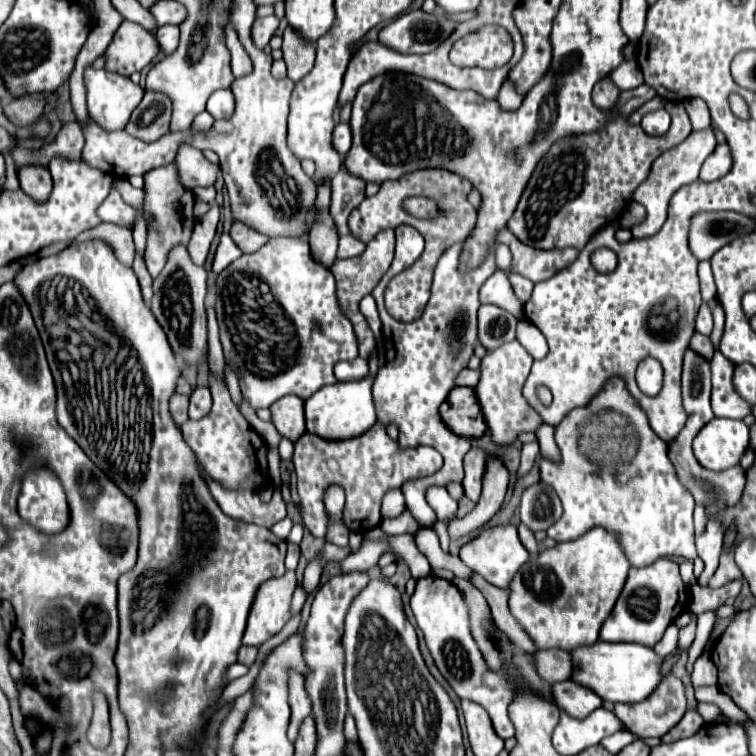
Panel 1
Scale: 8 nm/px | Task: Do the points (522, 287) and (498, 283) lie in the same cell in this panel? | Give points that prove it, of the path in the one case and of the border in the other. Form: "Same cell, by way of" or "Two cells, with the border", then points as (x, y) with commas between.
Two cells, with the border (509, 272), (508, 279), (512, 284), (512, 289), (514, 290), (514, 293), (518, 296), (518, 299), (524, 305)

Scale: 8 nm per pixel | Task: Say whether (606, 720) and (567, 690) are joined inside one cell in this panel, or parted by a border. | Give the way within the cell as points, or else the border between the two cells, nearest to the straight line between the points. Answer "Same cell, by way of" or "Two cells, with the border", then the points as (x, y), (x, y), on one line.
Two cells, with the border (559, 708), (562, 708), (563, 712), (569, 713), (572, 717), (586, 718), (588, 715), (591, 715), (596, 709), (599, 709), (600, 707), (604, 706)

